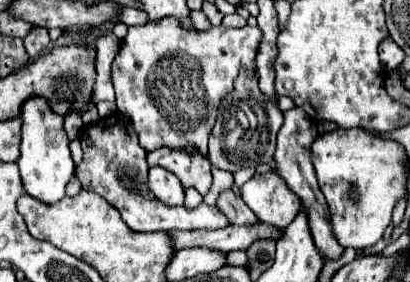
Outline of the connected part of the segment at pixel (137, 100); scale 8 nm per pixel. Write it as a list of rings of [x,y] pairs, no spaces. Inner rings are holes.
[[[176,17],[162,19],[160,23],[146,23],[128,27],[128,35],[122,41],[122,47],[112,63],[112,83],[116,89],[118,111],[124,111],[134,131],[138,133],[140,147],[154,151],[160,147],[172,147],[180,151],[200,151],[208,153],[208,135],[210,127],[216,121],[216,111],[220,99],[232,91],[232,81],[236,79],[240,67],[254,69],[254,55],[258,51],[262,31],[258,27],[210,27],[208,31],[186,29]]]

